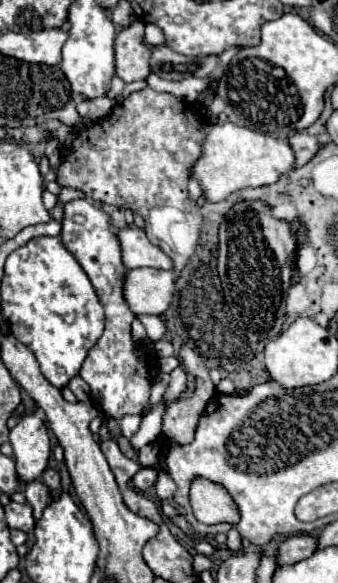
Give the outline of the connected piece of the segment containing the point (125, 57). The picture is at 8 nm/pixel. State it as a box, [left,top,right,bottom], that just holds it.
[115,22,151,82]

